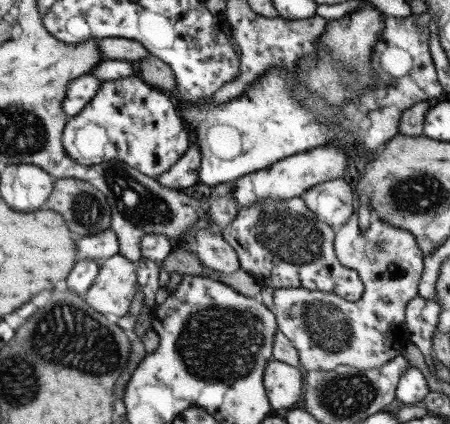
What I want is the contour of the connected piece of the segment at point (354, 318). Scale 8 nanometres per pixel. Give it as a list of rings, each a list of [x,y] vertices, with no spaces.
[[[358,213],[350,222],[335,231],[334,250],[340,264],[356,270],[364,285],[363,295],[356,302],[334,295],[303,288],[274,289],[274,313],[279,330],[298,350],[301,367],[305,370],[331,371],[342,365],[370,370],[384,366],[404,353],[411,339],[405,322],[405,309],[408,302],[418,296],[418,285],[424,271],[423,254],[410,231],[392,227],[378,218],[372,218],[367,231],[360,233]]]

